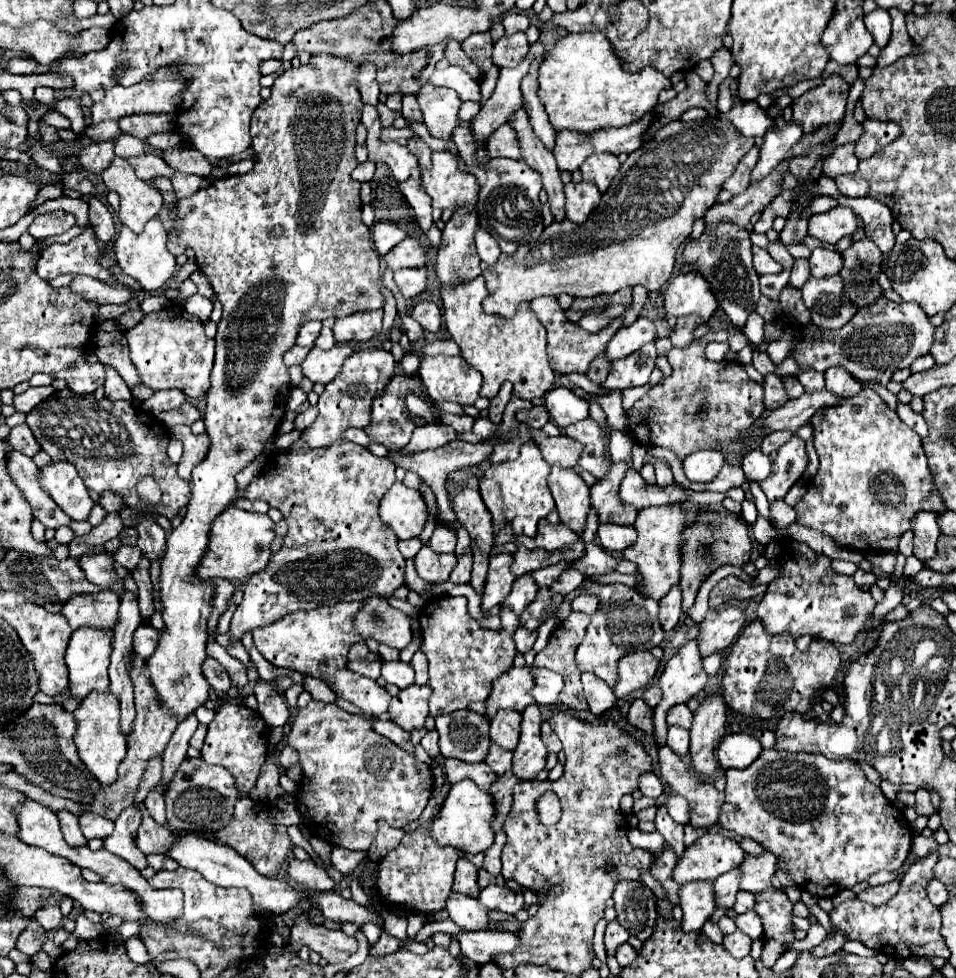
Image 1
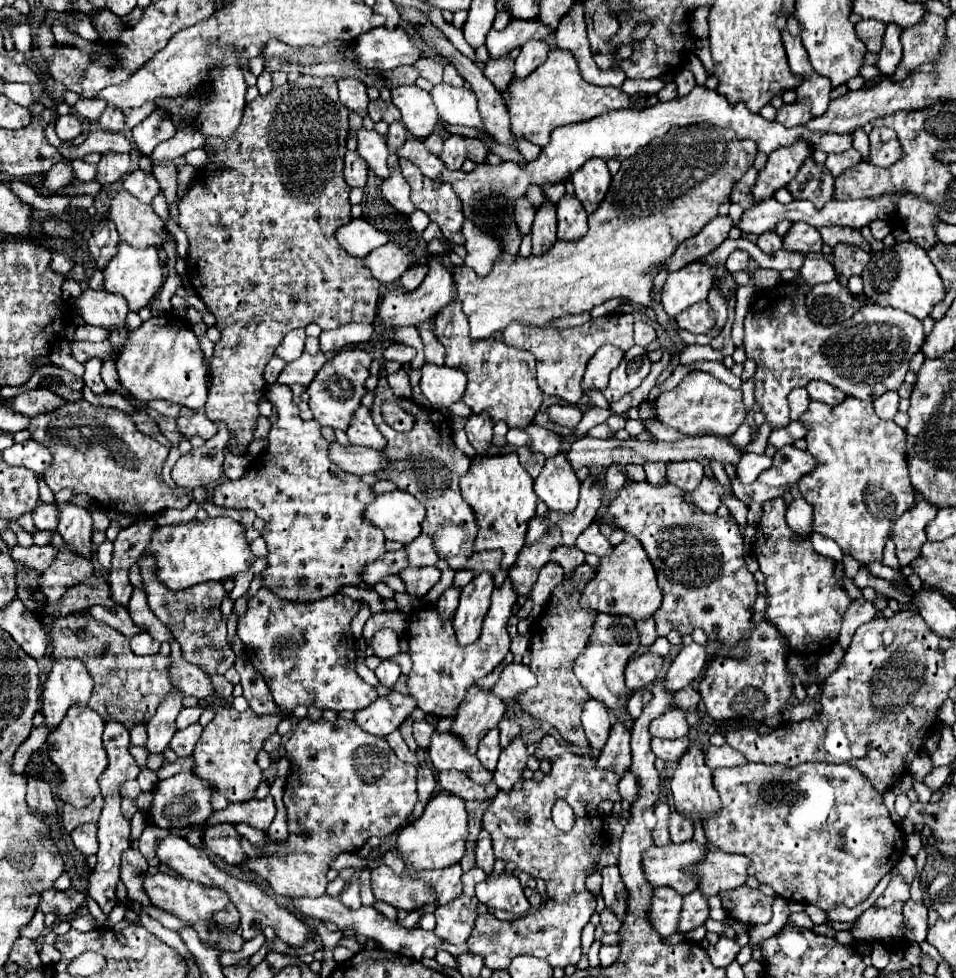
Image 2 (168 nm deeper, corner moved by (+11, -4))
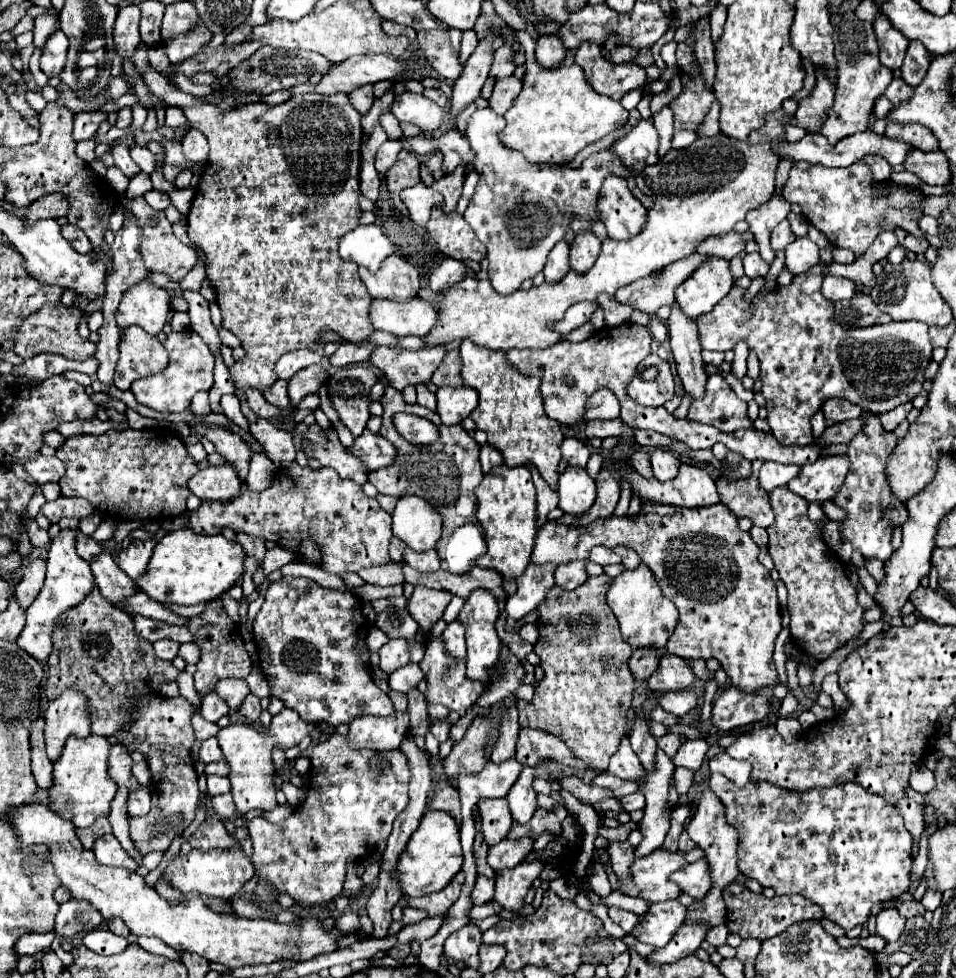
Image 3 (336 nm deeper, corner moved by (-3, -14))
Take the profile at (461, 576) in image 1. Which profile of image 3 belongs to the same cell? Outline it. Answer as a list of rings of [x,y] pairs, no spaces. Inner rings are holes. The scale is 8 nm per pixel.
[[[452,620],[446,630],[442,632],[442,640],[446,642],[446,648],[452,656],[464,658],[466,656],[466,638],[464,638],[464,626],[458,620]]]

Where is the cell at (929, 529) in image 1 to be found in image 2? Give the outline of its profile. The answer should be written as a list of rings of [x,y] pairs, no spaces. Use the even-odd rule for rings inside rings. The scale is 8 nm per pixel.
[[[914,494],[914,506],[906,510],[892,526],[892,542],[896,544],[896,558],[900,566],[908,566],[920,556],[920,548],[926,542],[926,524],[936,516],[938,506],[930,504],[922,494]]]

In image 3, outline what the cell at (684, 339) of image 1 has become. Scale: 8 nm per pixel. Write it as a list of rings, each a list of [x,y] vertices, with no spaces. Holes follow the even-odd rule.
[[[822,264],[814,266],[812,270],[794,276],[792,284],[788,286],[776,286],[768,290],[754,306],[754,312],[750,314],[750,304],[742,300],[744,290],[740,286],[734,286],[726,298],[714,306],[710,314],[702,314],[702,318],[696,320],[698,324],[698,336],[704,350],[732,350],[740,340],[748,340],[748,346],[758,354],[760,360],[760,378],[762,378],[762,394],[766,398],[768,408],[768,424],[778,442],[782,446],[806,446],[814,442],[810,418],[814,412],[820,410],[822,402],[828,398],[846,398],[852,404],[858,404],[862,410],[884,414],[888,410],[894,410],[896,406],[910,402],[922,392],[924,382],[924,370],[928,362],[932,360],[932,342],[928,334],[928,326],[924,322],[890,322],[882,326],[868,326],[858,330],[844,330],[830,318],[830,308],[834,308],[834,302],[822,296],[820,284],[822,284]]]

